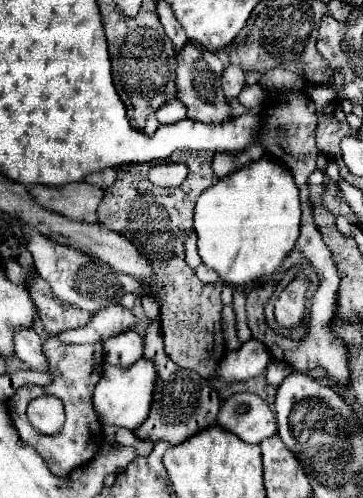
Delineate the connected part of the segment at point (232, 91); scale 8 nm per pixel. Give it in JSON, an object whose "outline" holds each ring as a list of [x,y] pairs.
{"outline":[[[228,65],[222,73],[222,91],[228,99],[236,99],[244,87],[244,71],[238,65]]]}

